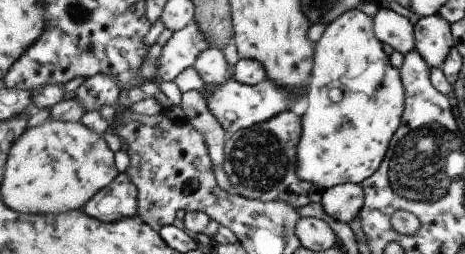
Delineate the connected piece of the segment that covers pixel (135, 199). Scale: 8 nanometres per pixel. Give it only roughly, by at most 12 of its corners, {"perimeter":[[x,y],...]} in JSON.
{"perimeter":[[125,171],[85,207],[101,221],[137,217],[140,191]]}

